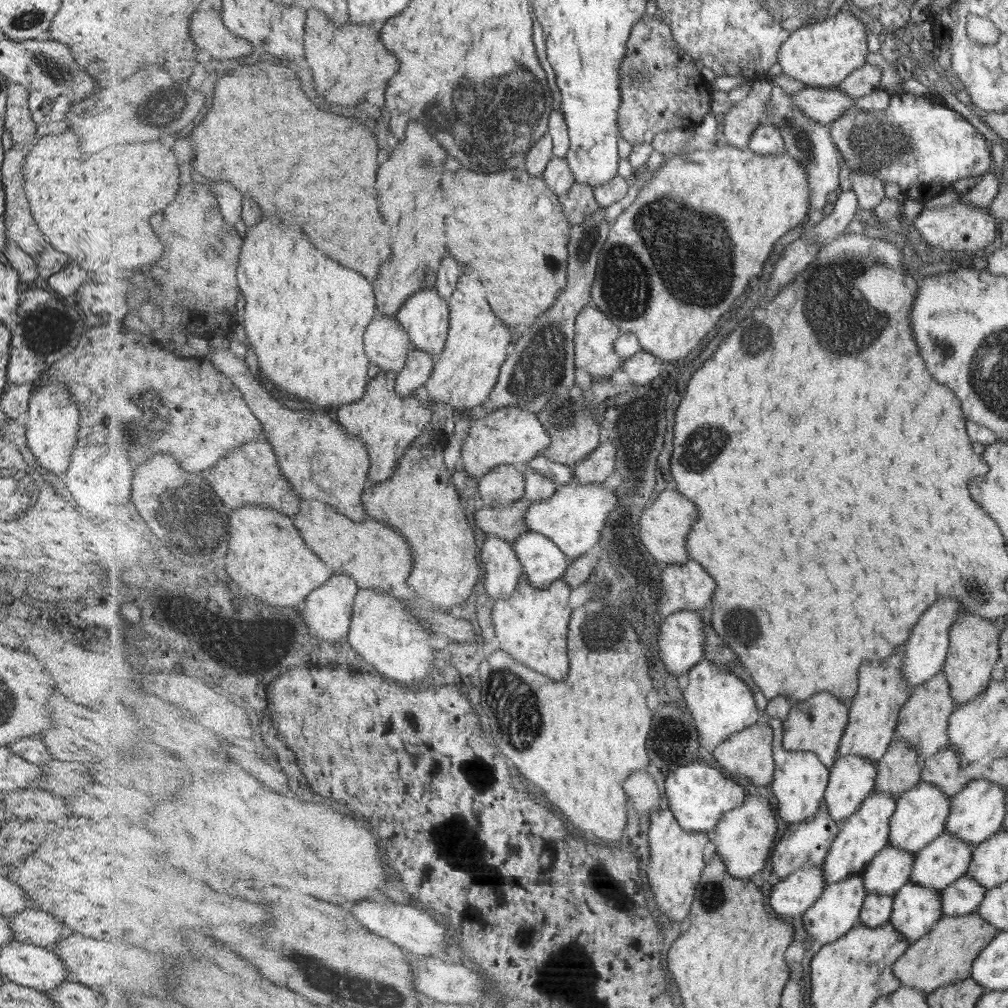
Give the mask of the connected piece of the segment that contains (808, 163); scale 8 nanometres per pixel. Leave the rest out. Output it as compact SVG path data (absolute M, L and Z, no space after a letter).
M778 85L773 86L772 113L766 118L782 133L782 139L785 141L785 152L789 153L795 160L799 160L801 165L805 165L809 173L810 187L812 188L812 206L817 210L825 208L825 204L831 202L840 192L839 189L839 156L837 156L837 147L832 139L831 128L828 125L821 124L812 118L809 118L795 102L795 96L787 94L783 88Z

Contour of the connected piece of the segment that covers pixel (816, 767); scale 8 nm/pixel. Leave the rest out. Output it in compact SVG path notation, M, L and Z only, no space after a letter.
M726 662L727 666L734 674L741 676L753 690L755 694L755 704L759 708L759 712L763 717L763 722L775 730L775 740L773 740L773 758L775 758L775 776L772 782L772 792L778 802L778 815L790 824L800 823L809 818L813 818L825 804L826 790L830 781L831 768L820 759L816 752L811 751L790 751L784 747L783 742L783 722L779 718L771 718L766 714L768 700L762 694L759 686L755 684L755 680L750 672L746 669L734 664Z

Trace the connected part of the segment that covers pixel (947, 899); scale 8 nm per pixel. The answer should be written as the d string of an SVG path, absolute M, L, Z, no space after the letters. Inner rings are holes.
M961 876L943 890L943 916L967 916L979 907L986 890L969 876Z

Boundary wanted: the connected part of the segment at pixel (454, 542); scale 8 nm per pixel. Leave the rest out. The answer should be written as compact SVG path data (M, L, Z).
M425 428L400 458L393 476L367 488L363 496L365 508L373 518L393 524L397 530L405 526L403 534L412 544L413 570L407 584L380 589L396 598L416 594L421 600L429 601L427 604L431 611L437 607L449 611L453 604L464 604L481 578L475 530L469 524L469 518L461 506L460 492L455 488L443 458L447 440L444 434Z

